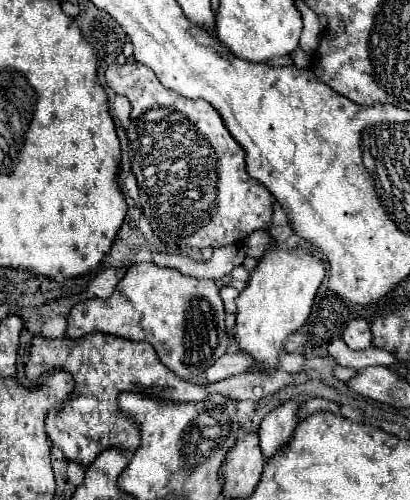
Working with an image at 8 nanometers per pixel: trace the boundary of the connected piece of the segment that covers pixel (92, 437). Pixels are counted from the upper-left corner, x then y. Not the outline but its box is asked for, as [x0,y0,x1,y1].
[25,332,311,466]

